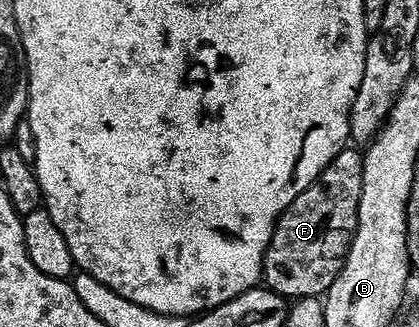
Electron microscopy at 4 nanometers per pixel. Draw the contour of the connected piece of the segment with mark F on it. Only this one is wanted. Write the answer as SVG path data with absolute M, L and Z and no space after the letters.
M346 146L331 158L319 178L283 210L263 258L261 279L264 287L286 298L324 297L343 266L357 229L361 158L362 153L356 147Z

